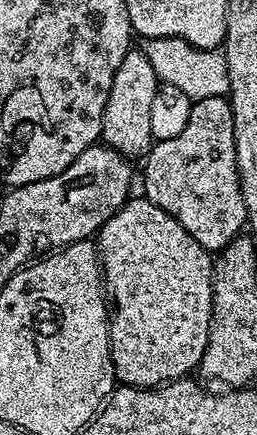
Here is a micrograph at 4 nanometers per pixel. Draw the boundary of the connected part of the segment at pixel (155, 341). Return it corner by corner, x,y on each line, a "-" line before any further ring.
146,196
128,198
117,213
105,220
97,235
97,249
109,299
111,359
116,383
150,388
188,377
198,367
209,344
213,312
211,282
215,278
212,251
201,248
169,212
157,208

